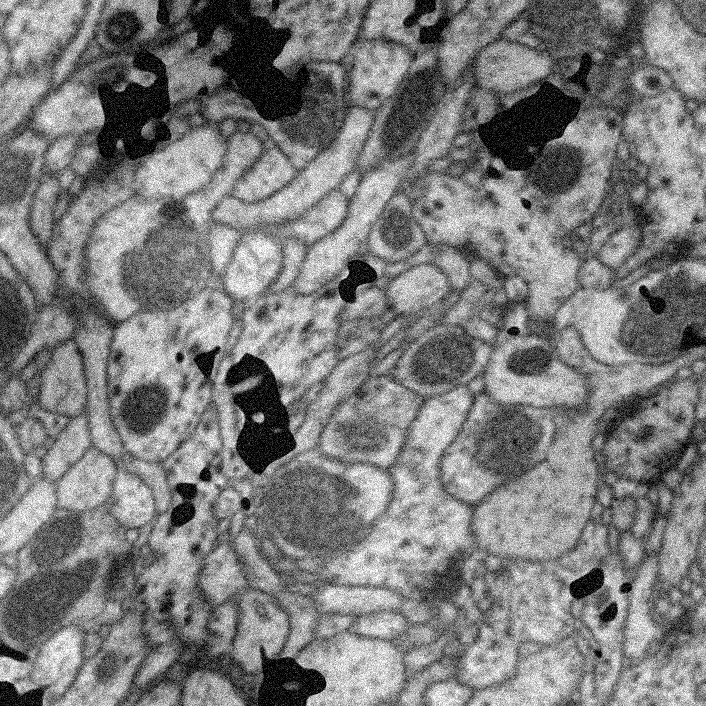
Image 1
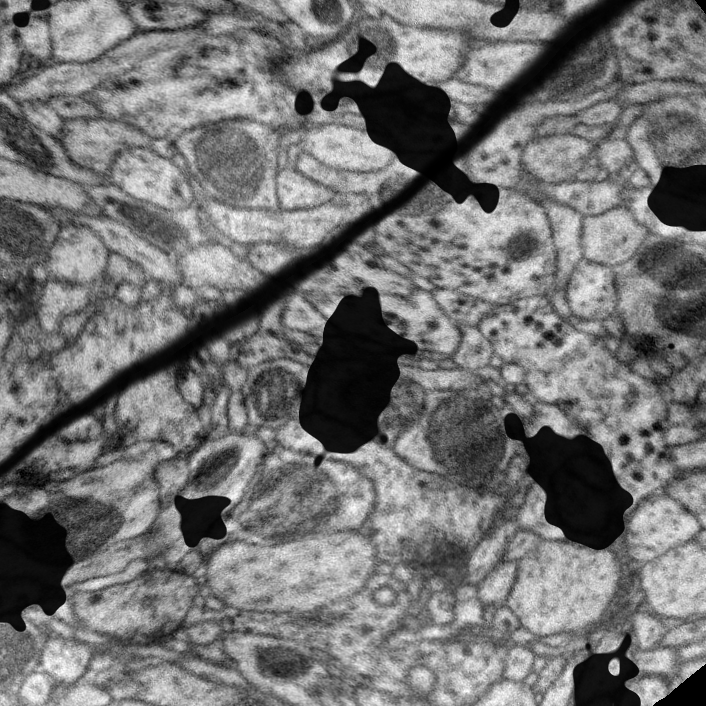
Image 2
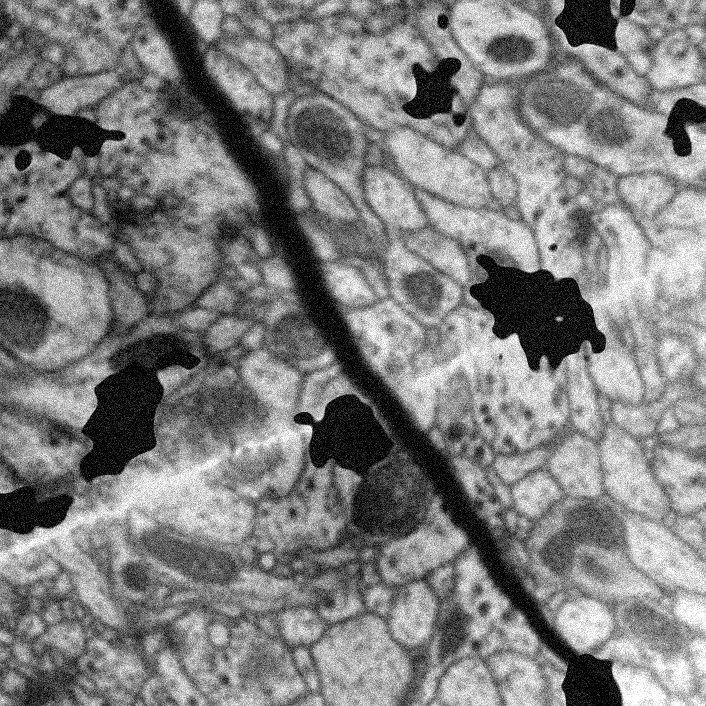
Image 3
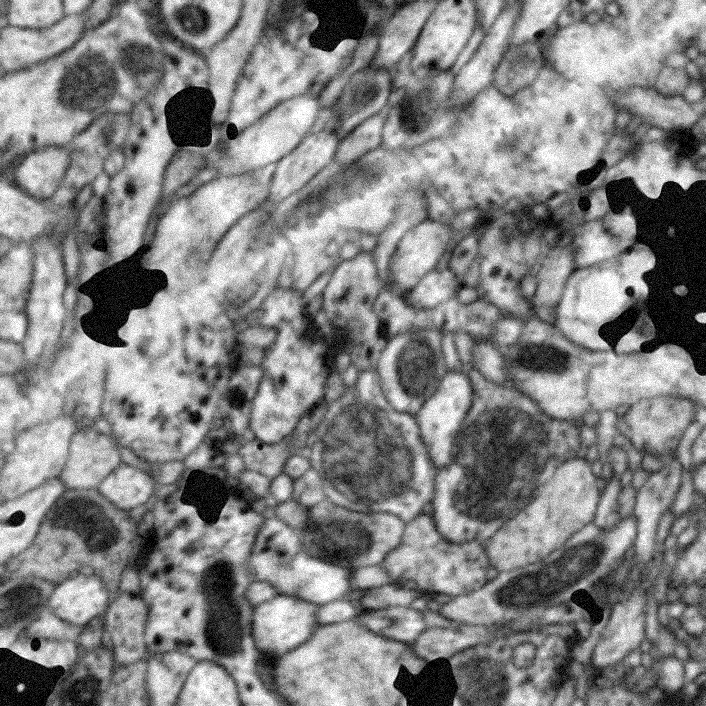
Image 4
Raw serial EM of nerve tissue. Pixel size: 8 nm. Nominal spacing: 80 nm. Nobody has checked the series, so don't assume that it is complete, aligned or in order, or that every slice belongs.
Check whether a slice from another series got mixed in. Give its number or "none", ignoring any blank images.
none

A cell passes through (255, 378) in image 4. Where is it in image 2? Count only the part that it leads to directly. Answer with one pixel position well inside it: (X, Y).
(465, 309)

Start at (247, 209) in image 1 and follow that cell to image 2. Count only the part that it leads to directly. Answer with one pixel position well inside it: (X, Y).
(310, 228)

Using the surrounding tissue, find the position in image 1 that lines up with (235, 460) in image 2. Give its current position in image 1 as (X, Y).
(520, 370)

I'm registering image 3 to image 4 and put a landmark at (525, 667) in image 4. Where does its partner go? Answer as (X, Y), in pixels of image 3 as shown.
(212, 643)

